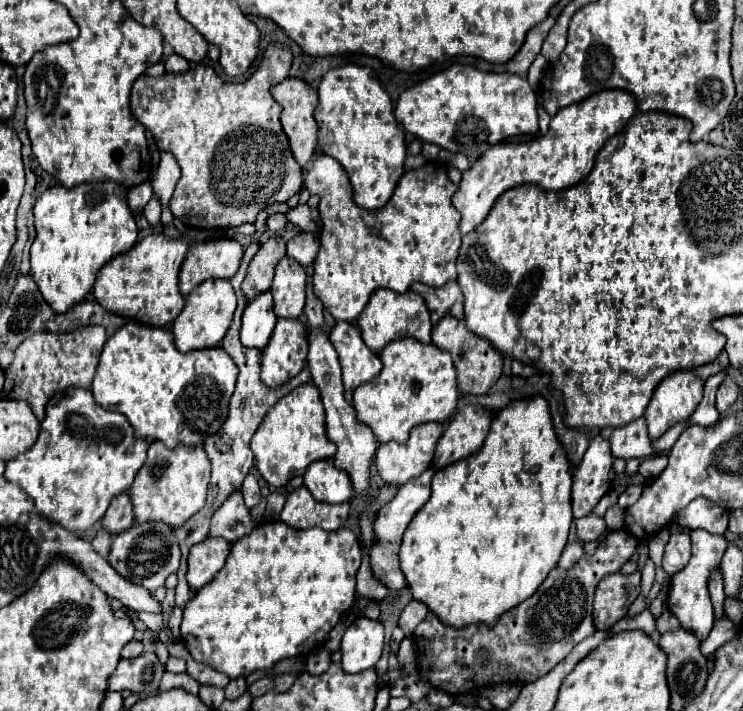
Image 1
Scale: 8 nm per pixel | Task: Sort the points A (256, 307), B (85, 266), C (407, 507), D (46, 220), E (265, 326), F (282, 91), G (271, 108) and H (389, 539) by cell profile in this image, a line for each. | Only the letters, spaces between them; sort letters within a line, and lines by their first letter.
A E
B D
C H
F
G

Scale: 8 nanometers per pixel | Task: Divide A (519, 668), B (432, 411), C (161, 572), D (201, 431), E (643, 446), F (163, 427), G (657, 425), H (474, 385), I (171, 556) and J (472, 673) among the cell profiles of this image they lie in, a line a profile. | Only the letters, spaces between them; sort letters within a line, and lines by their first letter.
A J
B
C I
D F
E
G
H

